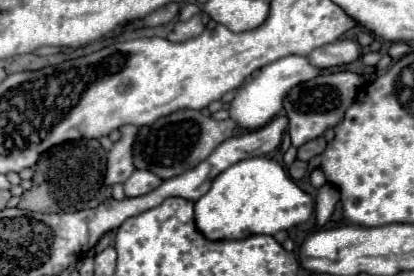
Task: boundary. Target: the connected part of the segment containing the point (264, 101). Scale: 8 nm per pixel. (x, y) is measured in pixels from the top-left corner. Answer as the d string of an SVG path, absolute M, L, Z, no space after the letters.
M289 55L289 57L277 59L277 61L261 67L257 71L257 77L253 77L249 83L245 83L241 89L237 89L237 93L229 105L229 117L243 129L251 129L251 131L261 129L283 109L283 101L295 85L305 83L317 75L319 75L319 69L313 67L305 57Z

